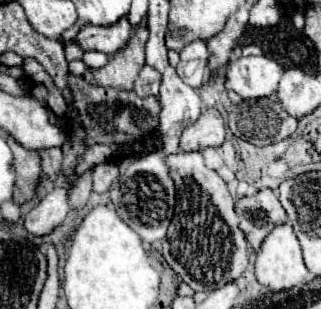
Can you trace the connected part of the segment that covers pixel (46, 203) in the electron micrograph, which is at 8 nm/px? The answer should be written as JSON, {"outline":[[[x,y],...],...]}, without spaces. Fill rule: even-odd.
{"outline":[[[55,187],[25,215],[23,227],[35,237],[45,237],[65,221],[67,213],[69,213],[67,187]]]}

